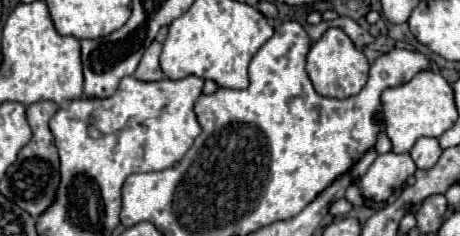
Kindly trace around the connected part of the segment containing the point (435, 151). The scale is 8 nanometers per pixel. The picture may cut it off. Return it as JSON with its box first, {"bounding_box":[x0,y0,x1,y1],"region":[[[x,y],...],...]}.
{"bounding_box":[410,137,442,169],"region":[[[420,137],[416,141],[416,145],[410,151],[414,163],[418,169],[430,169],[436,165],[436,161],[442,155],[442,147],[438,145],[438,139],[432,137]]]}

